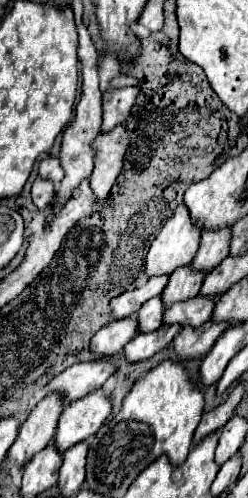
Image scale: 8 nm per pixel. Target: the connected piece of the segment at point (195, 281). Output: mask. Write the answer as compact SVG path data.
M188 267L176 269L170 275L170 279L168 279L166 289L160 293L162 303L166 307L170 307L172 303L178 303L178 301L186 301L190 297L196 297L198 291L200 291L200 287L202 287L202 281L204 281L204 275L202 273L192 273Z

